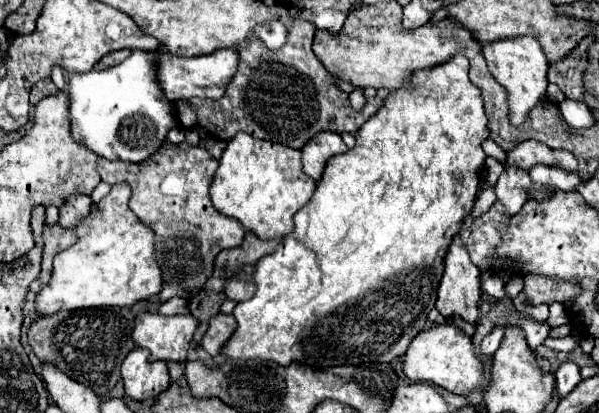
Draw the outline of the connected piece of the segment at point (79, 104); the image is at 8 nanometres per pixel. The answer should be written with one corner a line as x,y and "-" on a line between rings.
133,51
121,65
91,69
89,73
67,73
71,137
109,161
145,161
151,157
169,129
177,127
175,105
163,95
153,77
159,51

